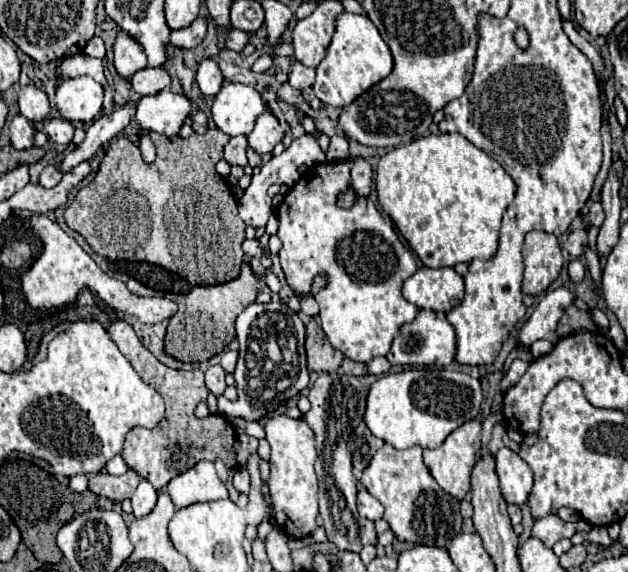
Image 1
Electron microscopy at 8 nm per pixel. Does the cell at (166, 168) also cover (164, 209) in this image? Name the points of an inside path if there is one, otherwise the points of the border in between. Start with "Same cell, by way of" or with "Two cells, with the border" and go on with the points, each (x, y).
Same cell, by way of (166, 189)

